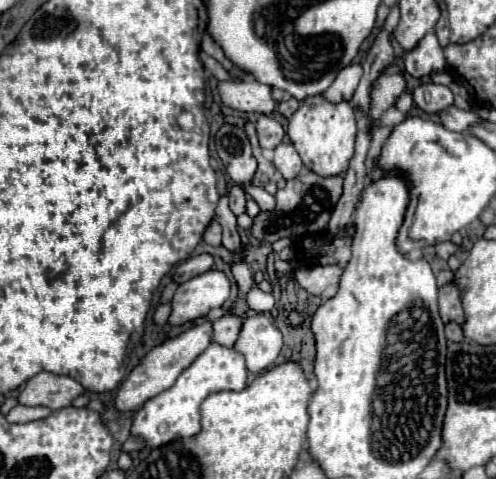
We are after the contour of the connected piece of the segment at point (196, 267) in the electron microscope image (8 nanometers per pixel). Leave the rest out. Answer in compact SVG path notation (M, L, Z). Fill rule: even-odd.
M198 254L198 256L194 256L194 258L188 258L188 260L184 260L184 262L178 264L178 268L176 268L172 280L178 282L178 284L184 284L186 280L190 280L190 278L194 278L194 276L198 276L198 274L208 272L210 266L212 266L212 262L214 262L214 260L212 260L210 254Z

